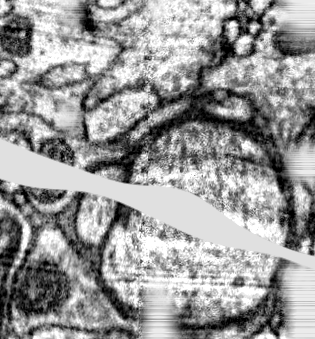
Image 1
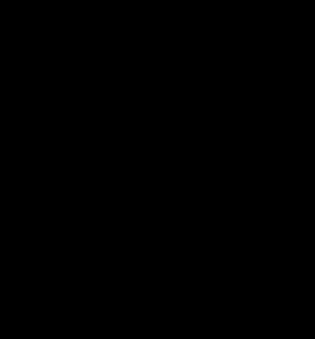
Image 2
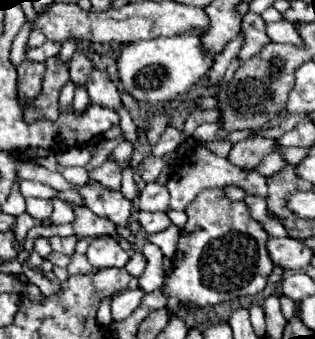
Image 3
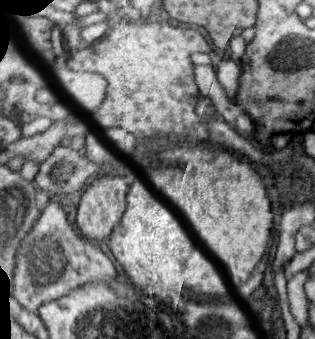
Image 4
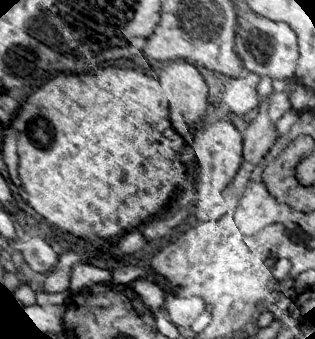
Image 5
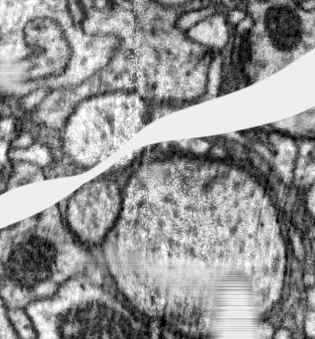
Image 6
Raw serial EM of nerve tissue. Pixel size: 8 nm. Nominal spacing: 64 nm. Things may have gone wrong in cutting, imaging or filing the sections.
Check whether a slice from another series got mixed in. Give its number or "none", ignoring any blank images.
3

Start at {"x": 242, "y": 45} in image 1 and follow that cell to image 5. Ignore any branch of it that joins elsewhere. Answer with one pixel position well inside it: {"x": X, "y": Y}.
{"x": 151, "y": 296}

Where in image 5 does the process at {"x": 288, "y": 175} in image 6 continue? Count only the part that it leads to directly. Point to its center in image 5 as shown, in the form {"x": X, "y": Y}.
{"x": 82, "y": 275}

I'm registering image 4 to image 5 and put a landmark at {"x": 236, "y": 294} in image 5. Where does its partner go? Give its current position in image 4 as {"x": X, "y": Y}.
{"x": 150, "y": 57}

